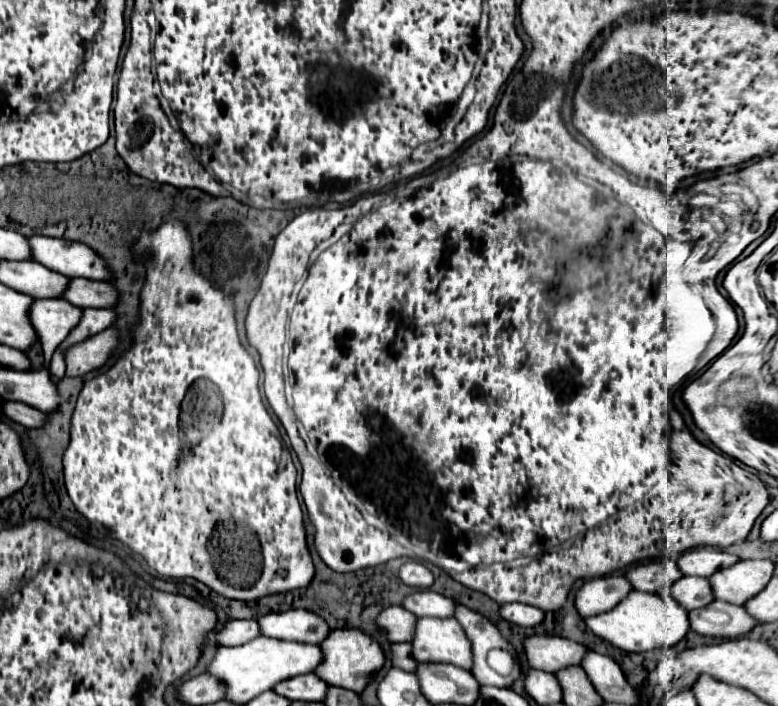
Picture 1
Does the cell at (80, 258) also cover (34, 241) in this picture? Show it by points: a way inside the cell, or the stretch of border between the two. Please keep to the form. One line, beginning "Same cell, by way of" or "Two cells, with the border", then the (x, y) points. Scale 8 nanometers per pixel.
Same cell, by way of (57, 248)

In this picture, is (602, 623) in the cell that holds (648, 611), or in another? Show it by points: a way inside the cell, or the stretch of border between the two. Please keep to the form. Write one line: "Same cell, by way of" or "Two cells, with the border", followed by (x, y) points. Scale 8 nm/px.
Same cell, by way of (624, 628)

